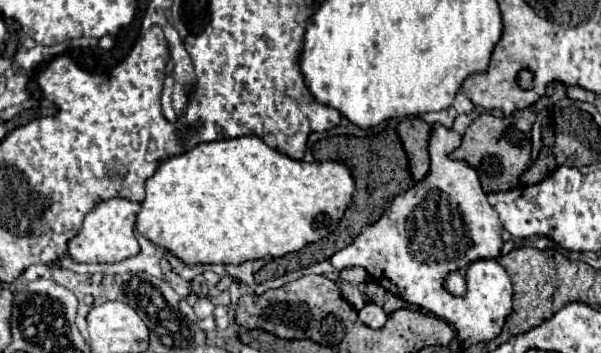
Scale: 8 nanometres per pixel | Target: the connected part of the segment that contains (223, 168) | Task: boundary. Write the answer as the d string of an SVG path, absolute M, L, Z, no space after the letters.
M241 136L241 138L231 138L231 140L215 140L207 144L199 144L193 150L171 156L159 164L155 174L145 182L145 200L141 202L141 210L137 214L137 230L141 236L151 240L153 244L165 248L173 256L177 256L183 264L187 266L199 266L199 264L243 264L247 260L263 260L263 258L281 258L289 252L297 252L303 246L317 242L325 238L329 232L333 232L345 214L351 196L355 192L355 182L349 174L349 170L339 164L339 162L323 162L323 164L307 164L307 162L297 162L291 160L289 156L279 154L277 150L269 148L261 138L257 136Z

